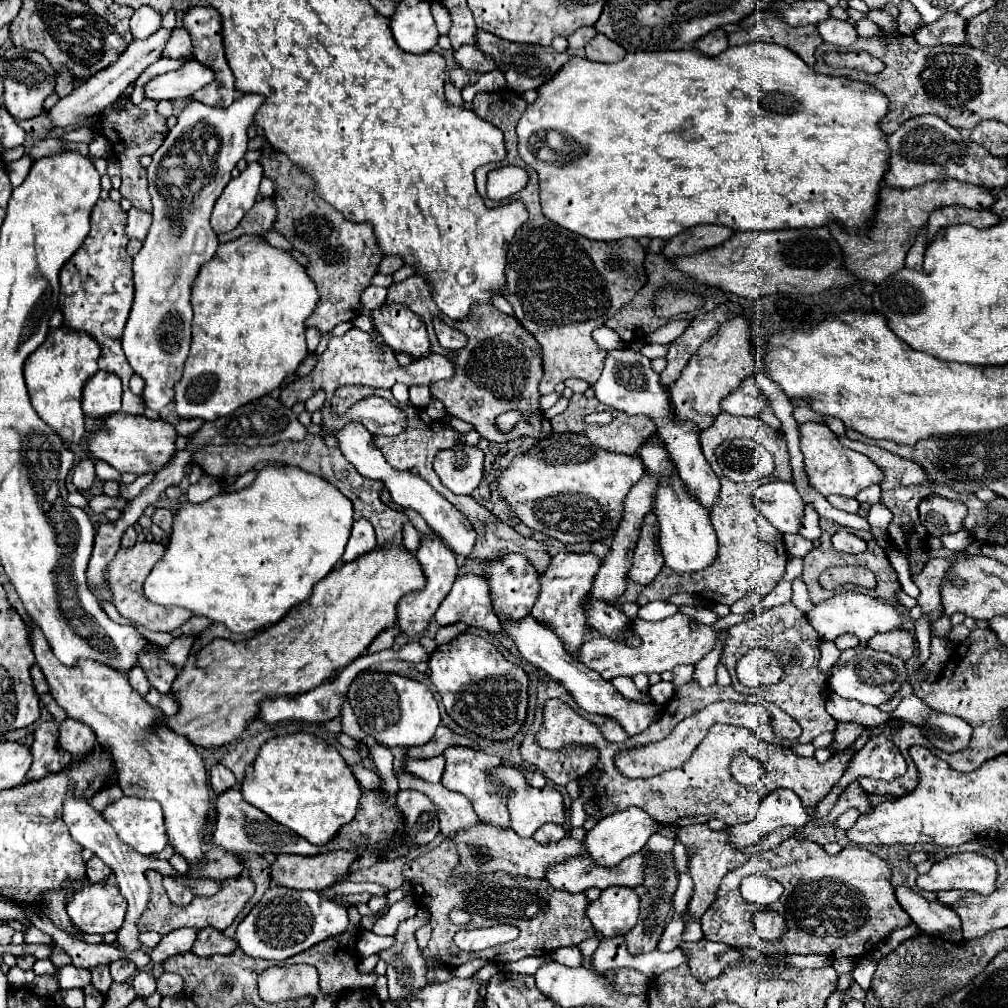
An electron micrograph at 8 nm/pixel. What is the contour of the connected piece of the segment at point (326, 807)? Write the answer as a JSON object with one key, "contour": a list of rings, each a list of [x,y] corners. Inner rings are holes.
{"contour":[[[292,734],[292,736],[278,736],[268,740],[262,748],[260,754],[252,766],[252,774],[246,774],[244,784],[242,784],[242,796],[246,802],[250,802],[252,806],[260,808],[262,812],[266,812],[272,820],[276,820],[278,824],[290,828],[292,832],[300,834],[302,838],[306,838],[310,844],[316,846],[324,846],[328,842],[332,842],[332,838],[336,838],[342,830],[342,826],[346,826],[348,822],[354,820],[358,808],[360,808],[360,798],[364,794],[364,790],[360,788],[356,776],[352,774],[350,766],[346,764],[346,760],[340,756],[340,752],[326,744],[324,740],[318,740],[312,734]]]}

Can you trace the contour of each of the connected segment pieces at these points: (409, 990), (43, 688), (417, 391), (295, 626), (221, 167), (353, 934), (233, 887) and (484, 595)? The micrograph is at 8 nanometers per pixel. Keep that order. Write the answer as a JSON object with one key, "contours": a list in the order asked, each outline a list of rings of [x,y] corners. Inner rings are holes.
{"contours":[[[[420,906],[416,916],[400,924],[394,936],[396,944],[390,950],[378,954],[388,964],[386,974],[388,974],[388,992],[392,1002],[402,1002],[410,994],[416,994],[416,990],[422,990],[426,986],[428,968],[414,940],[414,932],[426,922],[430,922],[430,914]]],[[[34,664],[34,666],[32,666],[30,674],[32,674],[32,682],[34,682],[34,688],[36,688],[36,692],[38,692],[38,694],[42,694],[42,692],[48,692],[48,684],[46,684],[46,678],[44,678],[42,670],[38,668],[38,664]]],[[[410,386],[410,402],[414,406],[420,406],[420,408],[426,408],[428,402],[430,402],[430,390],[428,386]]],[[[390,544],[384,550],[376,548],[374,552],[364,554],[354,562],[342,564],[314,586],[308,602],[302,602],[296,606],[296,610],[290,610],[288,618],[282,618],[276,622],[276,626],[270,626],[268,630],[244,642],[214,638],[196,656],[190,656],[172,688],[174,698],[180,702],[180,712],[174,718],[166,718],[164,724],[202,748],[218,748],[236,740],[244,732],[246,724],[256,716],[260,700],[272,698],[276,694],[302,694],[320,686],[332,676],[334,670],[342,670],[356,656],[364,654],[378,632],[396,622],[396,602],[404,594],[420,590],[422,586],[422,568],[414,554],[406,552],[402,546]]],[[[242,94],[228,108],[210,108],[190,100],[164,144],[152,154],[148,182],[154,218],[142,250],[134,256],[136,292],[122,334],[122,348],[128,362],[146,382],[142,398],[150,410],[160,412],[174,398],[172,386],[182,376],[182,364],[190,348],[190,286],[198,268],[218,248],[216,232],[210,226],[212,208],[230,182],[232,168],[246,154],[248,128],[262,104],[264,96],[260,94]],[[182,158],[188,166],[180,166]],[[176,316],[178,322],[170,322]]],[[[350,906],[348,908],[348,918],[350,918],[350,928],[344,930],[344,934],[338,934],[336,938],[328,938],[324,942],[318,942],[316,946],[292,956],[290,960],[286,960],[284,964],[310,964],[310,966],[316,966],[318,974],[320,974],[320,990],[324,996],[330,996],[330,994],[338,994],[342,990],[348,990],[348,988],[372,988],[376,984],[376,978],[378,974],[376,972],[370,972],[370,974],[362,974],[358,970],[358,964],[360,964],[360,958],[358,958],[358,950],[356,950],[356,944],[358,944],[358,938],[362,934],[362,928],[360,928],[360,920],[362,916],[358,914],[358,908],[356,906]],[[338,954],[346,956],[346,958],[336,958]]],[[[148,870],[146,872],[146,878],[148,878],[148,882],[150,882],[150,888],[152,888],[152,898],[150,898],[150,902],[148,902],[148,908],[146,908],[146,912],[142,914],[142,918],[140,918],[140,930],[142,932],[146,932],[146,930],[154,930],[154,932],[158,932],[158,934],[168,934],[168,932],[172,932],[172,930],[176,930],[176,928],[206,928],[206,926],[212,926],[212,928],[216,928],[216,930],[224,930],[224,928],[228,928],[232,922],[234,922],[234,918],[240,914],[240,910],[244,908],[244,904],[252,898],[252,894],[254,894],[254,884],[252,884],[252,880],[248,880],[248,878],[244,878],[244,876],[238,876],[238,878],[232,878],[232,880],[224,880],[222,882],[222,888],[216,892],[216,894],[212,894],[212,896],[208,896],[208,898],[194,898],[192,902],[190,902],[190,906],[184,906],[184,908],[180,908],[180,906],[172,906],[172,902],[168,902],[168,894],[166,894],[166,890],[164,890],[164,886],[162,886],[162,876],[160,876],[160,872],[156,872],[156,870]]],[[[462,574],[456,578],[452,590],[436,610],[434,620],[442,626],[464,622],[468,626],[506,636],[500,628],[496,614],[492,614],[488,582],[484,582],[484,578],[476,574]]]]}

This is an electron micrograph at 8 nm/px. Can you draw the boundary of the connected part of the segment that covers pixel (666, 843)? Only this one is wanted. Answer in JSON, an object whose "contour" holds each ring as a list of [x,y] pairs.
{"contour":[[[655,833],[649,838],[646,847],[653,852],[672,852],[674,843],[674,840]]]}

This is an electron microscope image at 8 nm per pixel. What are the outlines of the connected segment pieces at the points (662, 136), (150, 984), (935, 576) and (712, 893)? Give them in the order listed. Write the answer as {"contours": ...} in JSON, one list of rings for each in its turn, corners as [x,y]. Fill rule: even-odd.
{"contours":[[[[750,42],[750,44],[742,44],[742,46],[730,46],[726,48],[722,54],[718,56],[708,56],[700,50],[694,50],[694,48],[684,48],[684,50],[666,50],[666,52],[628,52],[620,62],[592,62],[588,58],[582,58],[582,56],[572,56],[572,62],[568,62],[568,66],[564,66],[564,70],[560,70],[560,74],[556,74],[556,78],[548,80],[544,86],[540,86],[538,92],[538,98],[536,102],[528,104],[522,118],[518,120],[518,126],[516,126],[516,132],[518,132],[518,154],[520,158],[532,168],[538,172],[538,182],[540,182],[540,204],[542,204],[542,212],[546,214],[546,218],[550,218],[552,222],[556,222],[558,226],[564,226],[566,230],[570,232],[576,232],[584,238],[590,238],[590,240],[604,240],[604,242],[610,242],[610,240],[620,240],[620,238],[662,238],[662,240],[670,240],[674,238],[676,234],[680,234],[682,230],[686,228],[692,228],[696,224],[720,224],[720,226],[730,226],[732,230],[780,230],[780,228],[818,228],[818,226],[826,226],[830,220],[838,220],[840,224],[848,226],[850,230],[860,230],[868,224],[868,220],[872,218],[874,214],[874,204],[876,204],[876,194],[880,190],[880,182],[884,178],[884,172],[888,168],[888,146],[886,146],[886,136],[884,132],[878,128],[878,122],[884,118],[884,114],[888,112],[888,98],[880,92],[880,90],[874,90],[872,86],[868,84],[862,84],[862,82],[854,82],[854,80],[848,80],[848,78],[832,78],[832,76],[822,76],[822,74],[816,74],[810,66],[806,66],[804,62],[800,62],[800,58],[796,58],[796,54],[792,54],[792,50],[784,48],[784,46],[776,46],[776,44],[768,44],[768,42]],[[548,130],[556,130],[568,146],[564,148],[556,148],[552,150],[548,144],[546,144],[546,132]]],[[[138,972],[132,980],[132,986],[140,996],[152,996],[156,992],[156,980],[146,972]]],[[[932,558],[926,562],[924,570],[916,574],[914,584],[920,588],[918,606],[922,608],[922,614],[930,618],[930,624],[942,616],[942,604],[940,604],[940,582],[944,572],[948,570],[950,560],[944,558]]],[[[692,824],[692,826],[684,826],[684,828],[678,828],[676,834],[678,834],[678,840],[686,846],[686,850],[690,852],[690,862],[688,862],[688,872],[694,880],[694,894],[692,894],[692,900],[688,904],[688,912],[692,916],[692,920],[688,922],[684,934],[682,934],[682,940],[684,942],[694,942],[694,940],[700,940],[702,938],[702,928],[700,928],[700,918],[702,914],[708,910],[708,906],[716,900],[716,890],[722,882],[722,878],[732,872],[734,868],[742,866],[744,860],[748,860],[752,854],[756,852],[766,852],[766,850],[772,850],[776,846],[780,846],[784,840],[788,840],[788,836],[792,834],[794,830],[792,828],[780,828],[780,830],[774,830],[768,838],[764,838],[764,842],[758,842],[756,846],[748,846],[748,848],[734,848],[732,844],[726,842],[726,834],[724,830],[720,832],[714,832],[710,830],[706,824]]]]}

